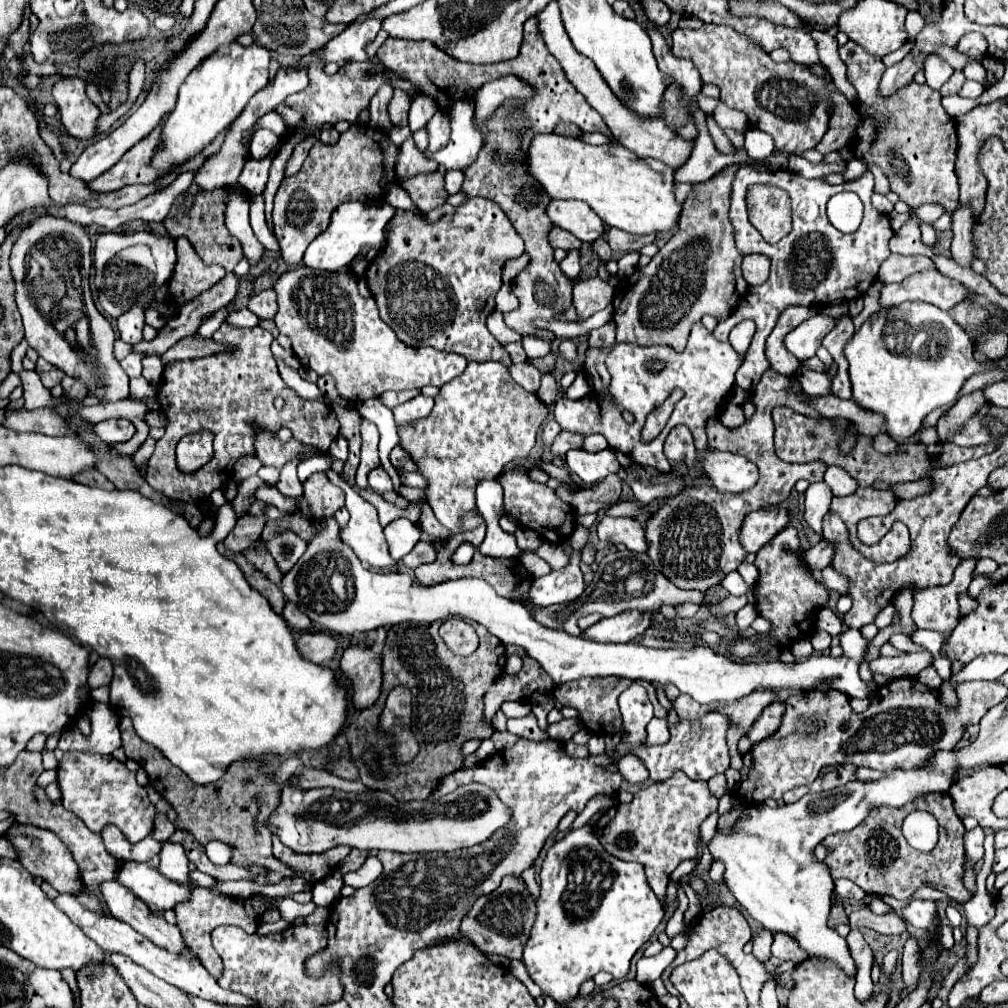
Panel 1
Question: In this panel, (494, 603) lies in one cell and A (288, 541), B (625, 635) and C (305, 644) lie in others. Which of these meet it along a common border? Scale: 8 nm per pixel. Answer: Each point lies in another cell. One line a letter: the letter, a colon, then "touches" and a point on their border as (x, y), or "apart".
A: touches (298, 559)
B: touches (604, 642)
C: touches (328, 632)

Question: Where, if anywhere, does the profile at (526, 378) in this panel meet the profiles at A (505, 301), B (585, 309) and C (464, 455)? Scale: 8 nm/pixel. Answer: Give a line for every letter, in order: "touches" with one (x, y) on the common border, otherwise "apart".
A: apart
B: apart
C: touches (518, 383)

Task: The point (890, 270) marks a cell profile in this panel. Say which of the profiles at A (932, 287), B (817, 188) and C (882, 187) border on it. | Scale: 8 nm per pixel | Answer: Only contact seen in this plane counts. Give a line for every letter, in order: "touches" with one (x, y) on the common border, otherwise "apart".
A: touches (909, 275)
B: touches (880, 266)
C: apart

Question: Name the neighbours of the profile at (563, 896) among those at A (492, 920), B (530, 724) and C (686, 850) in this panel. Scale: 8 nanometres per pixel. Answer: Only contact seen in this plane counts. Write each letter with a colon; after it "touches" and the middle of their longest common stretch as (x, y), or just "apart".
A: touches (530, 930)
B: apart
C: touches (627, 860)

